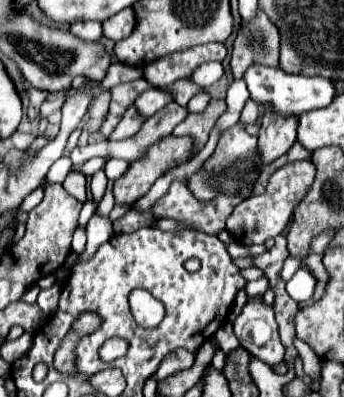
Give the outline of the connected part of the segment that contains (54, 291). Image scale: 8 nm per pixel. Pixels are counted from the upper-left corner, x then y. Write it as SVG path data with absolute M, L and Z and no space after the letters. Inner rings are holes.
M57 283L53 287L49 287L49 289L41 289L37 305L43 309L45 315L51 315L55 311L55 305L59 301L59 293L61 293L61 287Z

